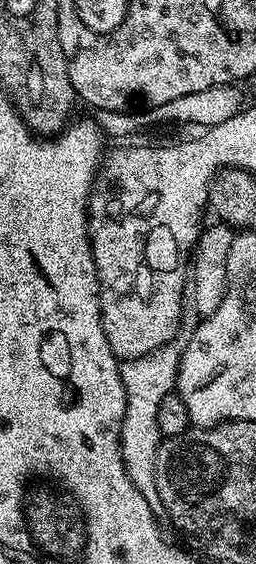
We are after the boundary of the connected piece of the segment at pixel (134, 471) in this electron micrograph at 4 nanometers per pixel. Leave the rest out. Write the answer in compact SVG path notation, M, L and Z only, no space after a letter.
M193 307L184 308L181 328L172 341L165 343L160 349L146 353L143 357L132 357L124 360L119 366L121 383L125 387L125 395L127 396L123 426L119 432L119 450L123 456L125 471L129 475L129 479L133 479L136 487L143 492L145 503L149 503L149 507L156 515L163 513L159 492L155 490L153 484L155 480L155 456L161 440L158 427L158 408L161 407L162 400L175 388L175 380L179 374L179 360L183 354L183 349L200 320L200 315L196 309Z

